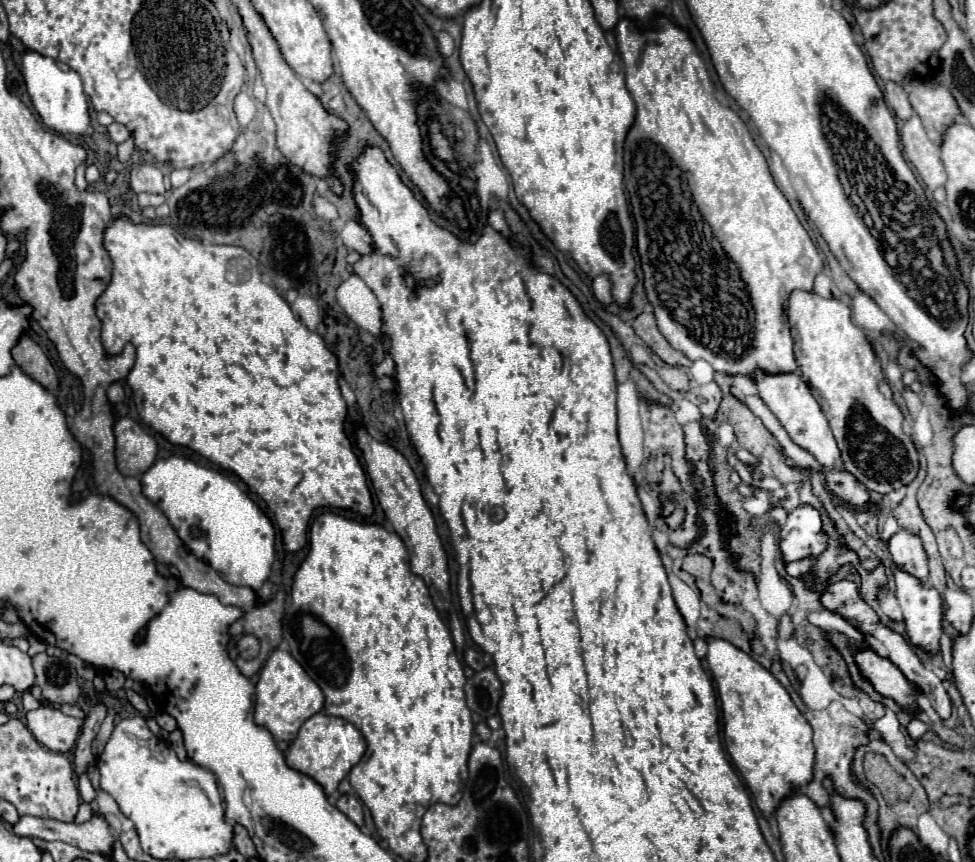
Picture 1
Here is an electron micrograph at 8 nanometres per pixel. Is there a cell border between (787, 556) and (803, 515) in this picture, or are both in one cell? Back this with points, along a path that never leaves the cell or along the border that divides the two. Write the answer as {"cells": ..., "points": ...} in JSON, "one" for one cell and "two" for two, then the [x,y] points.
{"cells":"one","points":[[802,538]]}

